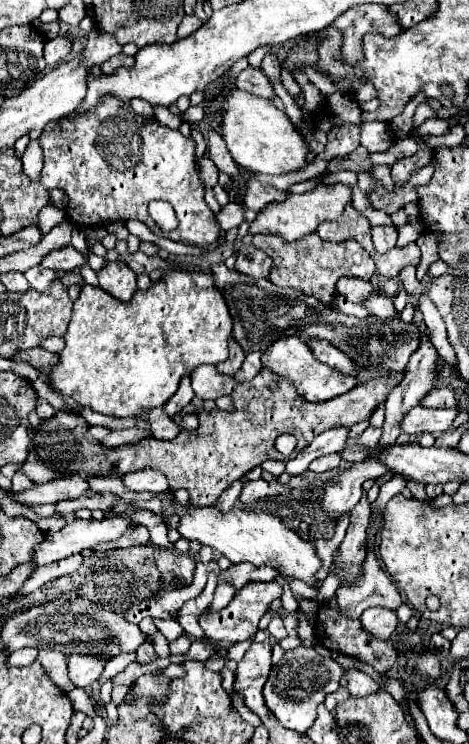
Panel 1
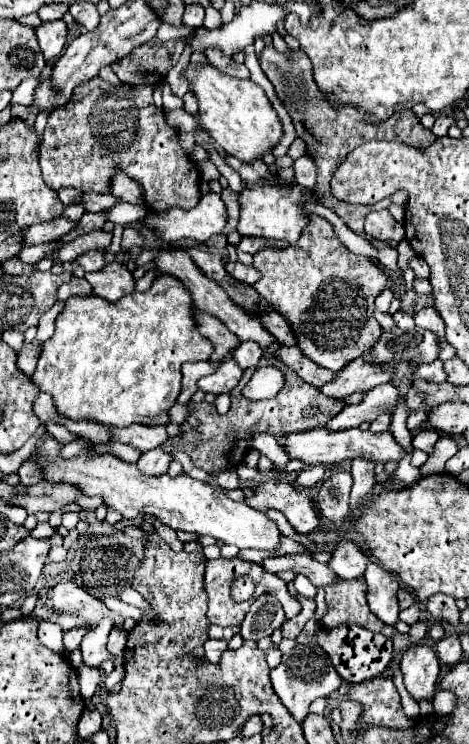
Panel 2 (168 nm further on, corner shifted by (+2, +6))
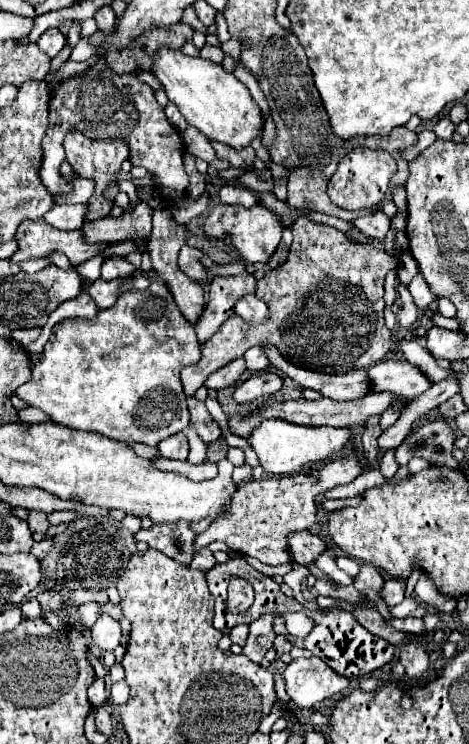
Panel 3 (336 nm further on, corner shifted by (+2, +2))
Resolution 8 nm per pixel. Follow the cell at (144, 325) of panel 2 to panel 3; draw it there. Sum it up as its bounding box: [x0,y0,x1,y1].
[15,281,201,445]

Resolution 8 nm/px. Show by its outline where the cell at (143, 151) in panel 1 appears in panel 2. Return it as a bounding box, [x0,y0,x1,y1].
[39,77,201,213]

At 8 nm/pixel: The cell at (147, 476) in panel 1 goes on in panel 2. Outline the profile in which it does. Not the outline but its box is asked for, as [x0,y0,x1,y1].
[137,449,171,475]

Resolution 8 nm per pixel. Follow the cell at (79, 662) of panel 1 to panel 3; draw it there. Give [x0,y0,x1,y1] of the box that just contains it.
[91,615,121,651]

